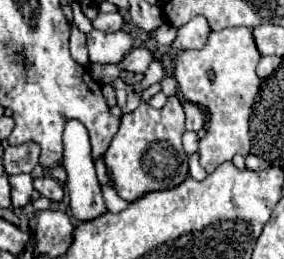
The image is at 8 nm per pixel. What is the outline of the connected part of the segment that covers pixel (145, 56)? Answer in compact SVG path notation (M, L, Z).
M141 46L141 48L133 48L133 50L123 58L123 60L119 62L119 68L145 74L145 72L147 72L147 66L149 66L153 60L155 60L153 50Z

